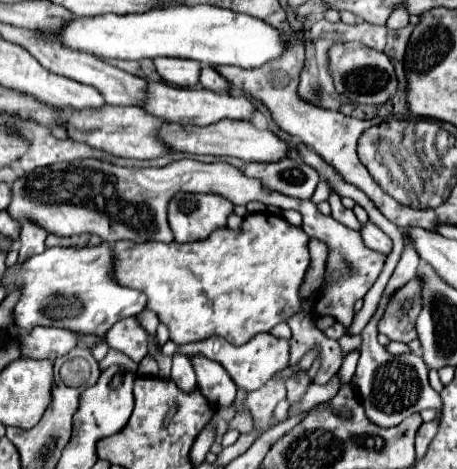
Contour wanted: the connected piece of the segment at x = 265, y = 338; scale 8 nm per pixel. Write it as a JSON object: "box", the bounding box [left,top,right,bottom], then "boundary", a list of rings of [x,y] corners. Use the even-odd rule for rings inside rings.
{"box":[177,333,289,391],"boundary":[[[259,333],[257,337],[249,339],[245,345],[239,345],[239,347],[227,343],[221,337],[211,337],[211,339],[199,341],[199,343],[181,345],[177,349],[177,353],[189,355],[189,357],[195,357],[199,353],[207,359],[217,361],[229,373],[233,383],[243,391],[255,391],[255,389],[263,387],[277,371],[283,371],[283,367],[287,367],[287,363],[289,363],[289,343],[285,339],[277,339],[269,333]]]}

